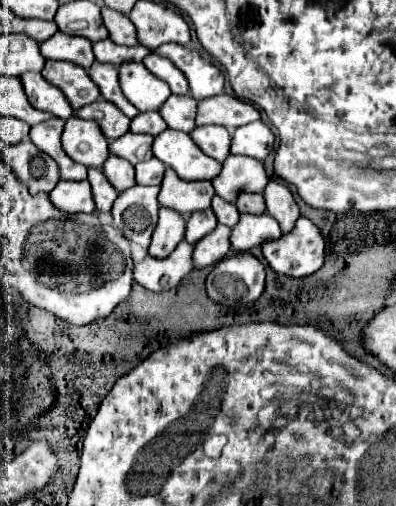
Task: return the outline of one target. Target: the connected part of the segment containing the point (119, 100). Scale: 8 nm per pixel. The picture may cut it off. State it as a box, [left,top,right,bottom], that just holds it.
[88,62,138,118]

